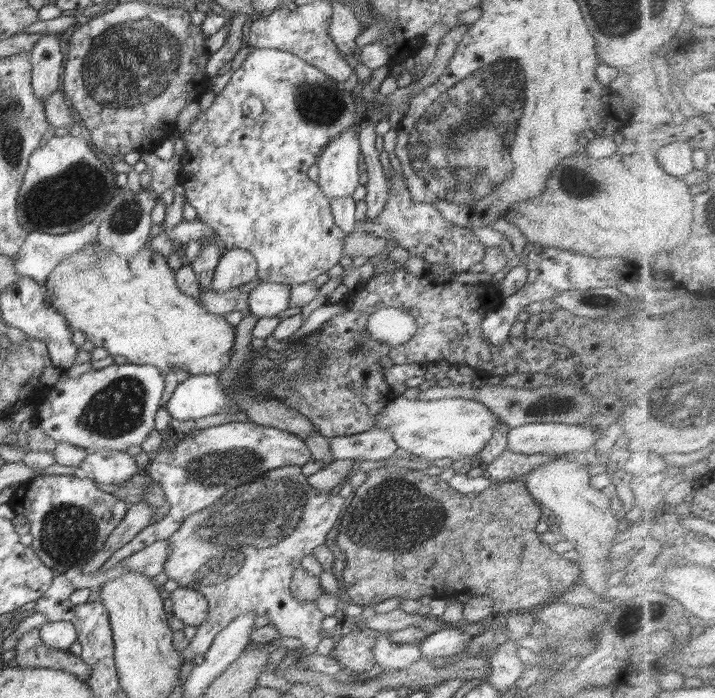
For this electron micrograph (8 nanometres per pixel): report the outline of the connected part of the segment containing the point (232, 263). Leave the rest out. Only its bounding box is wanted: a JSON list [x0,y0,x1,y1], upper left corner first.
[212,248,257,291]

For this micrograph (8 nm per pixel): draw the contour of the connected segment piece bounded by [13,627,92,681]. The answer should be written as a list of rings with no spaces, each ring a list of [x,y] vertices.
[[[40,627],[32,628],[26,634],[22,634],[22,638],[18,640],[18,644],[13,650],[16,651],[14,659],[18,663],[18,667],[63,670],[84,681],[90,677],[92,672],[90,666],[85,664],[79,656],[75,656],[69,651],[45,646],[40,637]]]

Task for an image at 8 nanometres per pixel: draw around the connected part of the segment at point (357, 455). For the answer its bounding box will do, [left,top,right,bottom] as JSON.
[328,427,399,461]

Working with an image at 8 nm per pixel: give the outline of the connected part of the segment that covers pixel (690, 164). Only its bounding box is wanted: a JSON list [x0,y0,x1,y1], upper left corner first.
[657,142,696,178]

